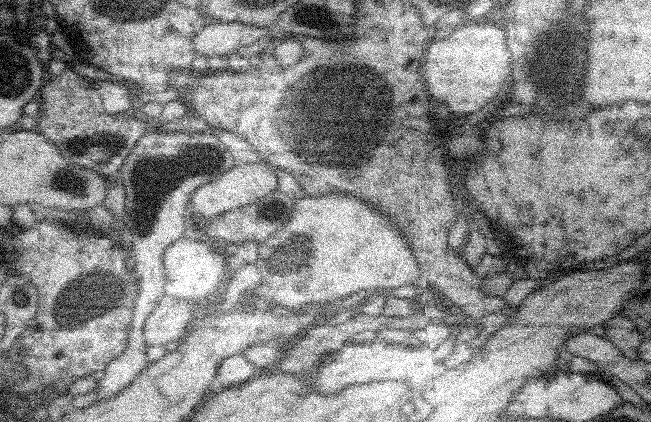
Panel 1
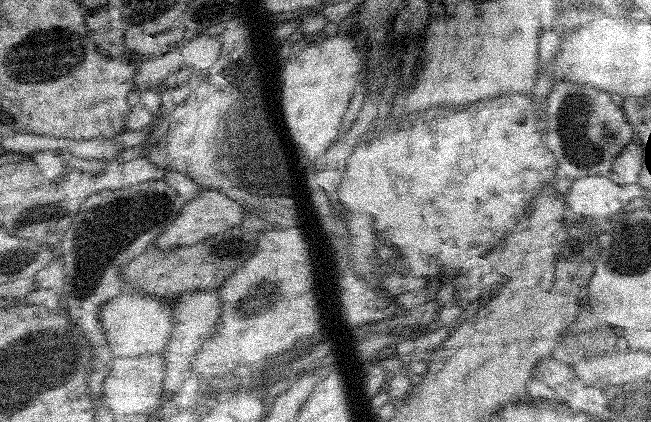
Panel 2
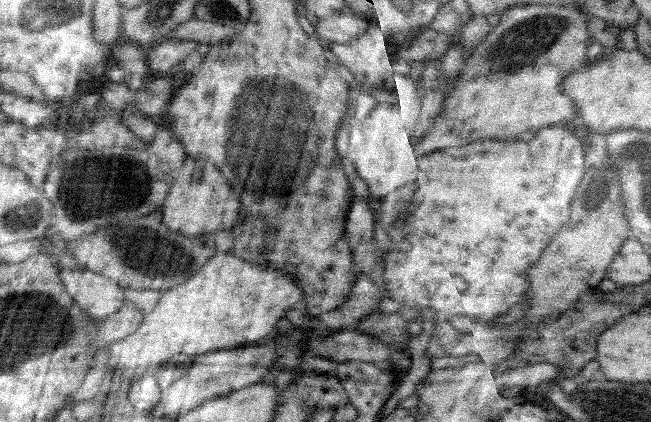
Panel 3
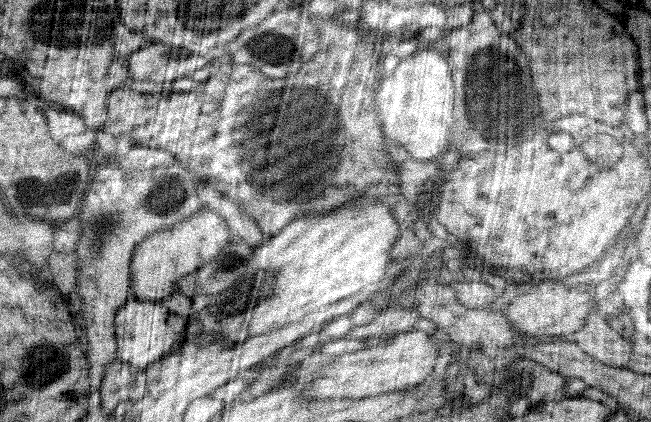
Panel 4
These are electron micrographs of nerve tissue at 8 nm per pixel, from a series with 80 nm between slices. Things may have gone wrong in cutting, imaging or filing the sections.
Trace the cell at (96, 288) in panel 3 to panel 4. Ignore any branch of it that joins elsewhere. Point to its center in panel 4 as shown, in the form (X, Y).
(145, 332)

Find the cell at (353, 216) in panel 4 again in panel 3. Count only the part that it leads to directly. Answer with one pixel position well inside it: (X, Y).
(228, 304)

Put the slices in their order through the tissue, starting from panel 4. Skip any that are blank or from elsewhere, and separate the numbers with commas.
4, 1, 2, 3

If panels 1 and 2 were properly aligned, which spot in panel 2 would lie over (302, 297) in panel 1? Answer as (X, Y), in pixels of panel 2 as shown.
(286, 335)

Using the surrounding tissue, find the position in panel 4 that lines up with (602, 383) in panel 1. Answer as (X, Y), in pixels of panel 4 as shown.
(595, 401)

